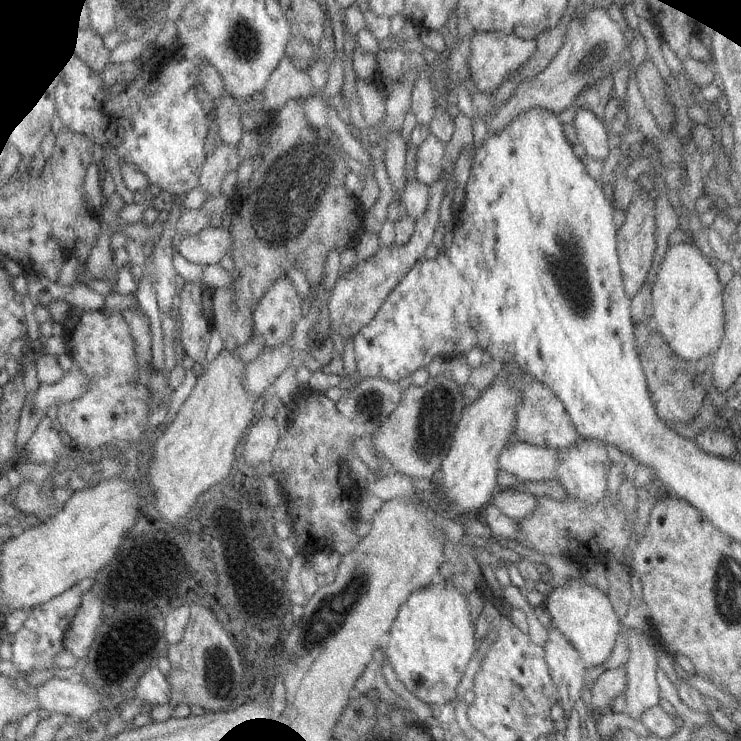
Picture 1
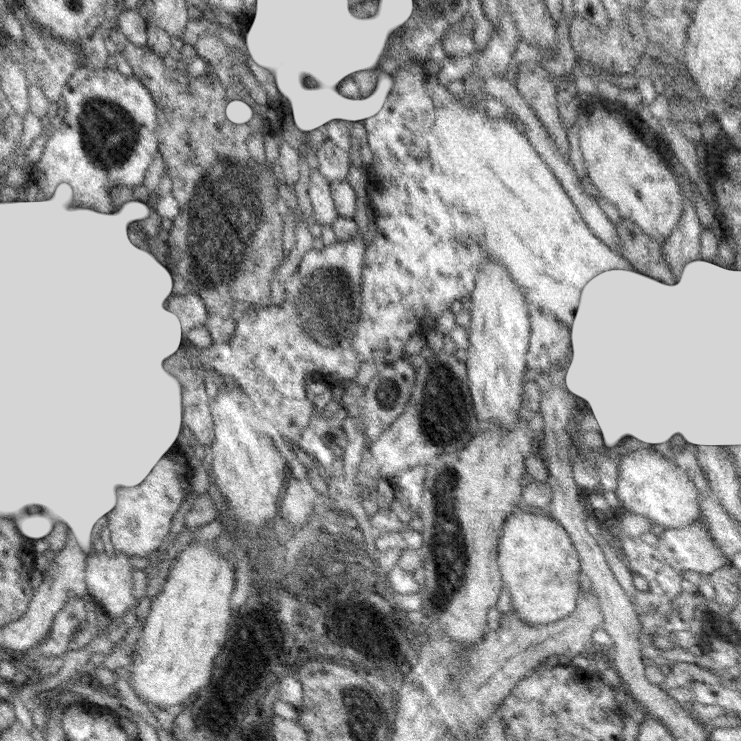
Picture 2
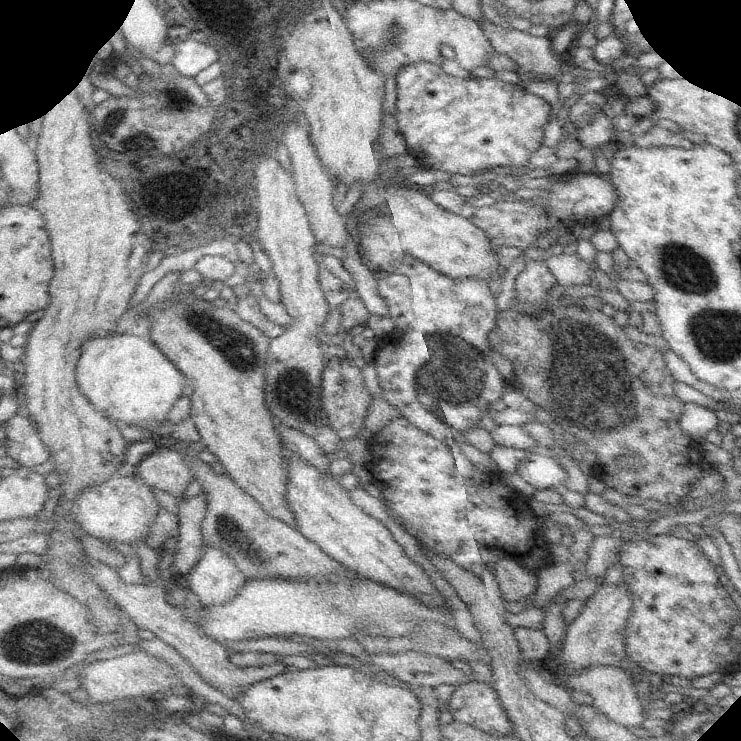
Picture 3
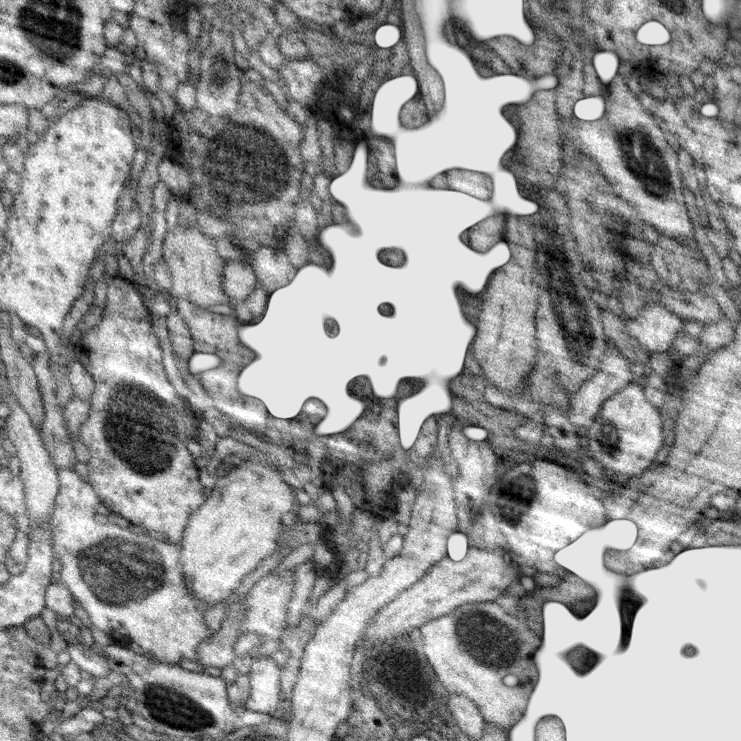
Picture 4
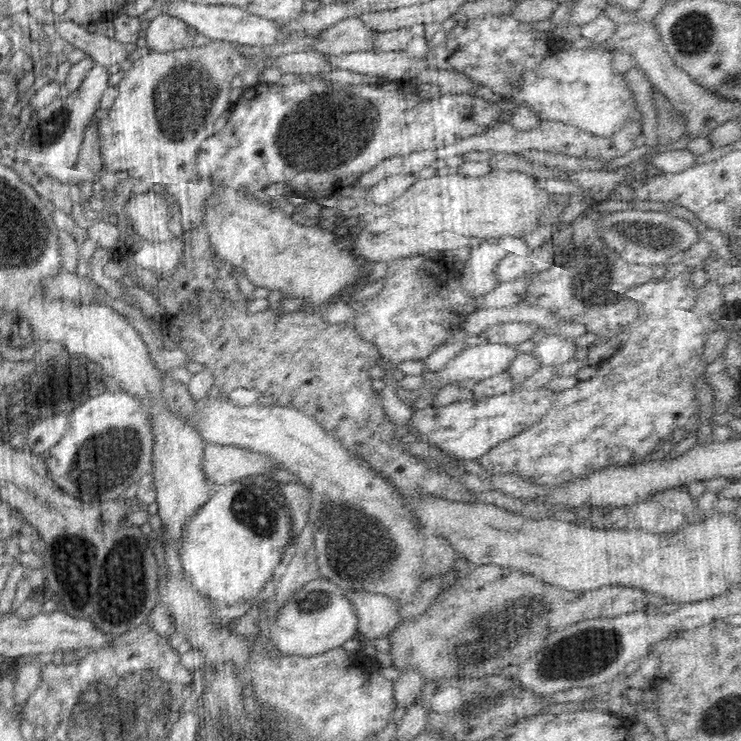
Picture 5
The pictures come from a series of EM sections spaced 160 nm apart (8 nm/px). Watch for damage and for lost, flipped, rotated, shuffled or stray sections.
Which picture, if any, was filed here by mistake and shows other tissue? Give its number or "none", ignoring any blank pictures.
none

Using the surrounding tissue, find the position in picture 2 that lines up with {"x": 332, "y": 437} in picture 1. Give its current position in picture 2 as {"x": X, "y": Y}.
{"x": 364, "y": 447}

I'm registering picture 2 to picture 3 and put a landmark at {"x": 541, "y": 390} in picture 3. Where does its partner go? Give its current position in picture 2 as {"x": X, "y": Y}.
{"x": 271, "y": 223}

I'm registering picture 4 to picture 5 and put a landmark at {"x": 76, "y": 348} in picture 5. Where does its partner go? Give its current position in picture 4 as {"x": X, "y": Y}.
{"x": 373, "y": 679}

